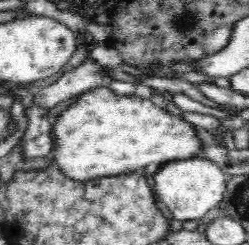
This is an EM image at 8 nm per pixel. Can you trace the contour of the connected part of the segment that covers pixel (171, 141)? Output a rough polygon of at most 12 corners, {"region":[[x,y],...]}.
{"region":[[109,87],[54,118],[70,180],[126,175],[202,150],[184,119]]}

